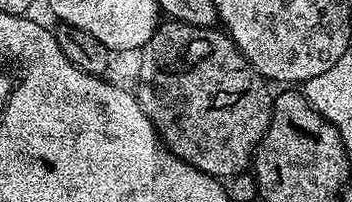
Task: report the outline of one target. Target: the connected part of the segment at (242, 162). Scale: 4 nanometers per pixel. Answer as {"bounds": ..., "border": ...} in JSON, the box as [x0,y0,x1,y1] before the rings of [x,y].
{"bounds":[134,20,274,178],"border":[[[168,20],[167,22],[161,23],[157,27],[156,33],[150,38],[150,42],[146,42],[143,48],[139,49],[139,56],[140,65],[136,68],[136,85],[134,85],[136,100],[142,106],[146,118],[150,118],[154,130],[160,136],[160,141],[174,155],[182,158],[182,162],[186,162],[190,166],[194,166],[198,170],[202,170],[211,176],[225,178],[224,176],[238,175],[243,168],[245,171],[251,165],[252,158],[256,154],[256,147],[260,145],[260,140],[264,137],[268,129],[268,123],[272,117],[272,102],[274,96],[273,93],[268,93],[269,85],[266,83],[264,77],[259,72],[256,72],[249,60],[236,49],[236,43],[223,31],[217,30],[215,27],[199,28],[198,26],[183,24],[177,20]]]}

